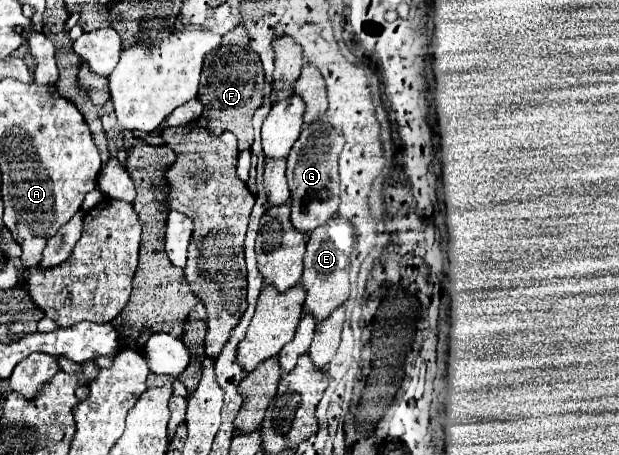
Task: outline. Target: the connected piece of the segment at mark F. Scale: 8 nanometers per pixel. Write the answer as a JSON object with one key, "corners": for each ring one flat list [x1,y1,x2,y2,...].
{"corners":[[238,26,224,36,224,46,216,48,204,64,198,92,198,100,204,106,198,124,216,136,222,132,232,132,238,138,238,150,248,150,252,146,252,116,264,100,264,68,260,56,250,50,250,44,244,44,244,40,250,40,244,26]]}

